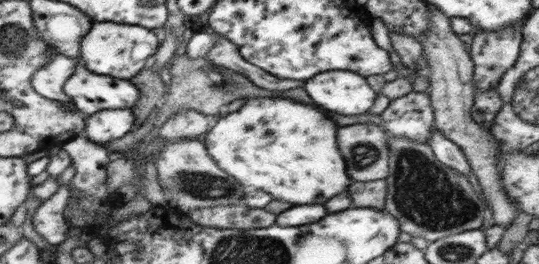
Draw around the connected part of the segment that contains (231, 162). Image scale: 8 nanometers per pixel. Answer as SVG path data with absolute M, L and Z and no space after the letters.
M255 97L247 98L239 111L223 116L207 133L204 144L214 163L247 190L261 189L279 201L311 205L327 203L333 195L345 191L351 182L340 152L342 147L338 145L338 128L337 123L316 105L306 105L287 98Z

